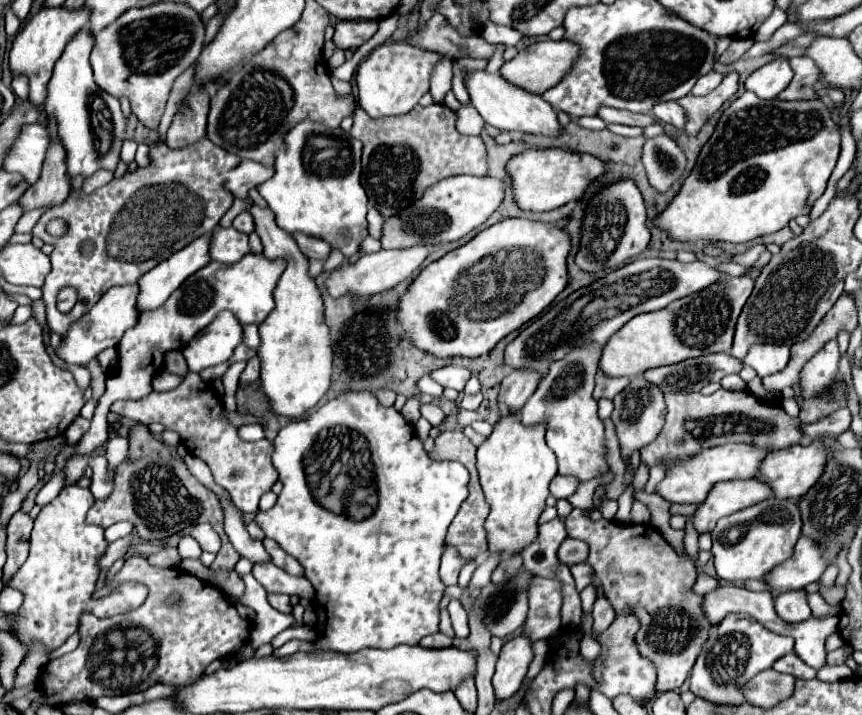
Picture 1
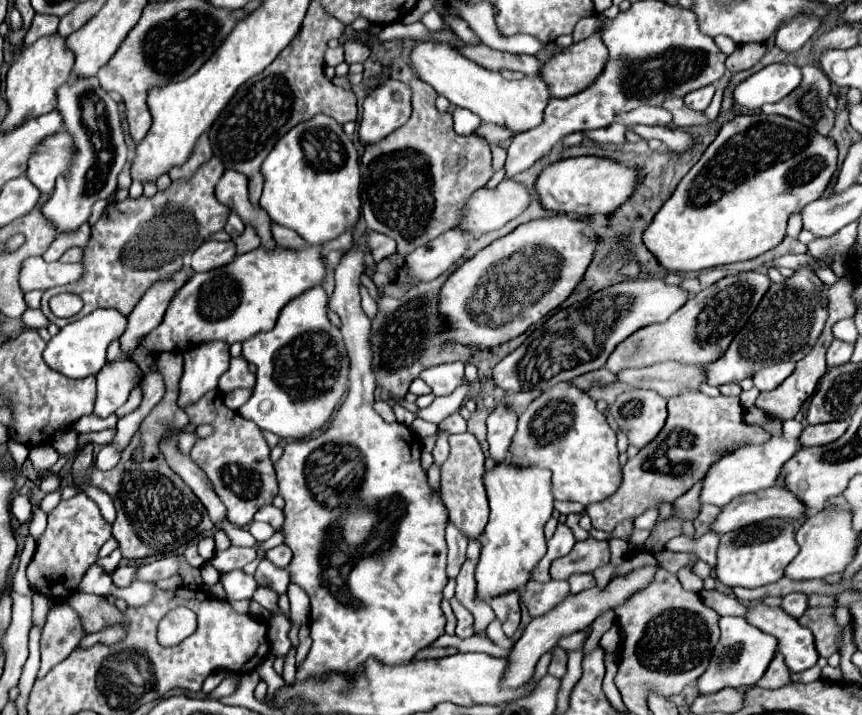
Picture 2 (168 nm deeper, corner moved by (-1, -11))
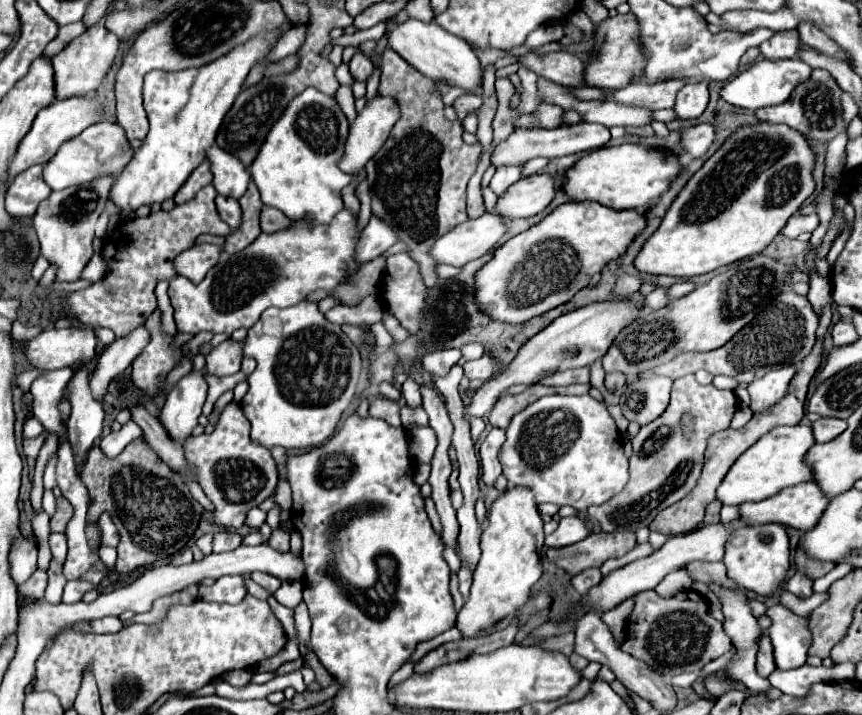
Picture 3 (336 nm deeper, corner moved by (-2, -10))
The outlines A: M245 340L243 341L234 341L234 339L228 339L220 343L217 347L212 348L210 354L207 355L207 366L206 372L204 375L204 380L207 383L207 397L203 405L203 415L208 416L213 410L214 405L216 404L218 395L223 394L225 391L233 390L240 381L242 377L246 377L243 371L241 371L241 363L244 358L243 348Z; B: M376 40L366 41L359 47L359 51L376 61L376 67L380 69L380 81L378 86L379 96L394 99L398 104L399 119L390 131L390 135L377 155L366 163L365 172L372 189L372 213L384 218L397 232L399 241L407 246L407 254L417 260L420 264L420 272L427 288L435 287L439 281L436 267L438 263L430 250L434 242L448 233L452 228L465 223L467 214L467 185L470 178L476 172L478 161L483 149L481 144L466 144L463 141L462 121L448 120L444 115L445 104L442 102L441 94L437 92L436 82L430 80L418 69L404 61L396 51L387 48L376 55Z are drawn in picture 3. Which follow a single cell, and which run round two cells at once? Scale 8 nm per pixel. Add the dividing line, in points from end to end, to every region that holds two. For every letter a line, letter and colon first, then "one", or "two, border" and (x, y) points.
A: two, border (206, 371), (218, 375), (232, 374), (240, 371)
B: one

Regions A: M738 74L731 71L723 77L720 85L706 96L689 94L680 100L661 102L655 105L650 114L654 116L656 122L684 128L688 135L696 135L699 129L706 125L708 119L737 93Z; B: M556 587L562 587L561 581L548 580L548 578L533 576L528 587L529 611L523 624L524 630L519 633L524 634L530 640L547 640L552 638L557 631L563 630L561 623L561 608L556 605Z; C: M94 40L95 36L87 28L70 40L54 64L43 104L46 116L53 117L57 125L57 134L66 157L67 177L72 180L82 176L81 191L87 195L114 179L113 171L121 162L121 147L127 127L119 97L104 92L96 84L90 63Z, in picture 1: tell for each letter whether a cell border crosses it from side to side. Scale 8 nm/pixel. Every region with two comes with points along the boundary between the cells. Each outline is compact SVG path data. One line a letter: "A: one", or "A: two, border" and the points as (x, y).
A: two, border (676, 100), (675, 102), (685, 114), (684, 127)
B: one
C: two, border (112, 171), (101, 168), (83, 180)

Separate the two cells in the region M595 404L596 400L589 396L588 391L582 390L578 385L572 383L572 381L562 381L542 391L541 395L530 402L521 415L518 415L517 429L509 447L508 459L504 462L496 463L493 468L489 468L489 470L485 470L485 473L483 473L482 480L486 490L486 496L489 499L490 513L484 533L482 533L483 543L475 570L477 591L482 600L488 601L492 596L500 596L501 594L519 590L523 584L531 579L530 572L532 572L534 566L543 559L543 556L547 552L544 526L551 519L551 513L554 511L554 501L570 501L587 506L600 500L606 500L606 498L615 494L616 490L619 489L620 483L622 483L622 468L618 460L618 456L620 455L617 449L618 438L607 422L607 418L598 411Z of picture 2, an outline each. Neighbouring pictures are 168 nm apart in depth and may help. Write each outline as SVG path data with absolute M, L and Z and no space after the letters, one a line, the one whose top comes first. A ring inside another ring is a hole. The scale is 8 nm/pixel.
M562 381L553 385L551 388L542 391L541 395L530 402L521 415L518 415L517 429L511 441L511 446L509 447L507 460L517 467L541 465L544 468L548 468L548 470L552 472L552 491L554 501L570 501L587 506L588 504L593 504L600 500L606 500L606 498L615 494L616 490L620 487L620 483L622 483L622 468L620 467L618 460L620 453L617 449L618 438L607 422L607 418L605 418L604 414L598 411L595 404L596 400L589 396L588 391L582 390L578 385L572 383L572 381Z
M506 460L485 470L482 480L490 513L482 533L475 581L479 597L488 601L492 596L519 590L531 579L530 572L547 552L544 526L554 511L554 496L552 472L541 465L517 467Z

